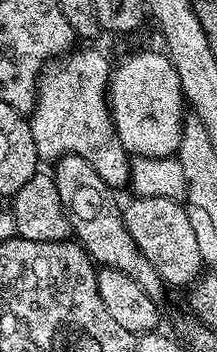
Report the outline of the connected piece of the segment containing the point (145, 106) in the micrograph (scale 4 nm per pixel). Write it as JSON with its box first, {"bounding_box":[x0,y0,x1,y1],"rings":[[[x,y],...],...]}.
{"bounding_box":[108,51,184,157],"rings":[[[165,51],[134,52],[113,65],[108,89],[110,116],[120,142],[131,157],[173,157],[182,137],[184,97],[176,66]]]}

